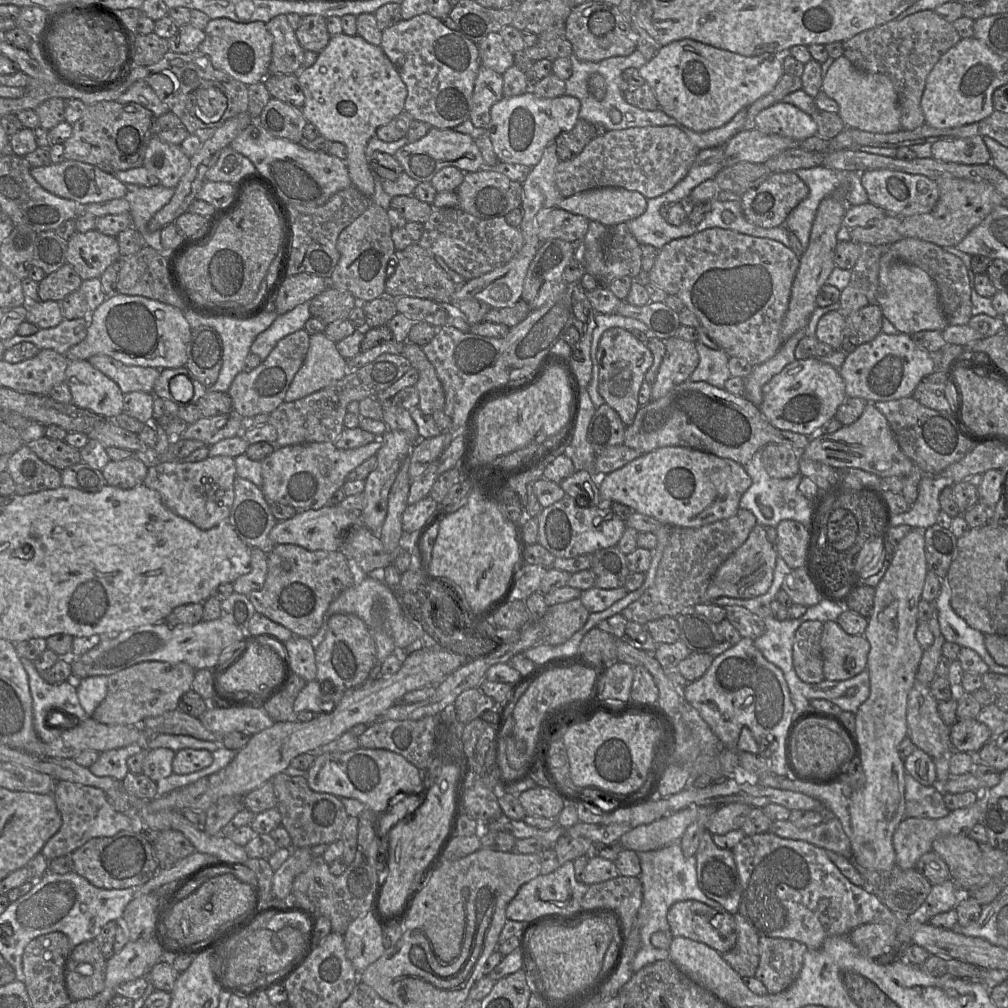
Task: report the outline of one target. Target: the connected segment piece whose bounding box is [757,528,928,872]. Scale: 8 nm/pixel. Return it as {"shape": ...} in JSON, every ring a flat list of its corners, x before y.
{"shape":[[915,528,902,538,896,547,890,564,882,579,875,587,875,597,872,612,868,619,867,628,863,636,870,643,870,651,867,659,867,670,870,677,869,697,859,706,855,712,855,737,860,747,860,763,855,772,850,776,856,779,854,785,837,782,832,785,822,786,804,783,789,776,769,775,760,777,757,783,799,792,819,800,835,816,849,838,853,858,851,861,869,870,878,872,892,871,896,866,896,855,893,847,893,834,899,823,905,816,905,768,899,754,899,746,907,737,907,700,908,694,916,681,916,673,921,661,924,649,916,639,916,630,919,624,918,603,922,599,922,591,928,566,925,555,925,542,923,530]]}

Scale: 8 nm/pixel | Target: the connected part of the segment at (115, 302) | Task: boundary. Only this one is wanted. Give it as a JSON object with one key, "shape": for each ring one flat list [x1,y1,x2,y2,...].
{"shape":[[117,293,107,296,102,304,91,312,91,323,87,335,79,344,72,346,65,356,69,361,88,360,97,354,110,356,128,366,152,367,157,369,184,367,187,361,187,345,191,327,183,311,172,305,143,296]]}

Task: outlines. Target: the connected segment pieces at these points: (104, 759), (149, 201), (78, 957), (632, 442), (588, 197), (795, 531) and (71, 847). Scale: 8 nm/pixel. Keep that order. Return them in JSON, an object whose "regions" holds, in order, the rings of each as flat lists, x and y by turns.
{"regions":[[[132,744,126,747,100,752,96,762,88,769,96,776,107,776,122,781,129,772,127,759,141,751,143,749,139,745]],[[137,184,125,185,126,194,124,198,130,204,133,227,143,235,147,246,162,252,160,230,151,232,147,229,147,224,151,217,170,201,174,189,160,184,151,187]],[[94,940,72,948,65,966,65,985,72,1000,93,998,103,991,106,960]],[[685,381,672,388,659,399,651,399,639,407,633,422,626,427,623,445,642,454,666,446,680,446,703,451,745,465,753,455,770,443,785,444,804,451,809,436,772,426,762,415,759,407,743,396,735,396,706,382]],[[606,187,562,197,557,207,613,227,641,216,646,211,647,198,637,191]],[[782,520,775,527,775,549,779,557,793,570,804,567,808,573,808,548,810,544,810,527,795,520]],[[61,780,57,782,53,797,62,818,62,825,41,850,40,854,48,861,71,855,90,839,134,830,135,813,120,813,114,810,108,802,106,793,99,788]]]}

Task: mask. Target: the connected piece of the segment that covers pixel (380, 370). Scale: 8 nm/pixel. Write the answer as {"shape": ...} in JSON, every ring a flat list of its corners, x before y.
{"shape":[[382,354,358,370,348,372,344,378,322,390,293,402,283,402,269,414,267,422,274,426,277,431,275,448,313,442,330,442,334,444,345,428,344,417,348,412,348,405,353,401,359,402,365,398,376,398,381,391,393,385,411,367,411,362,402,354]]}

